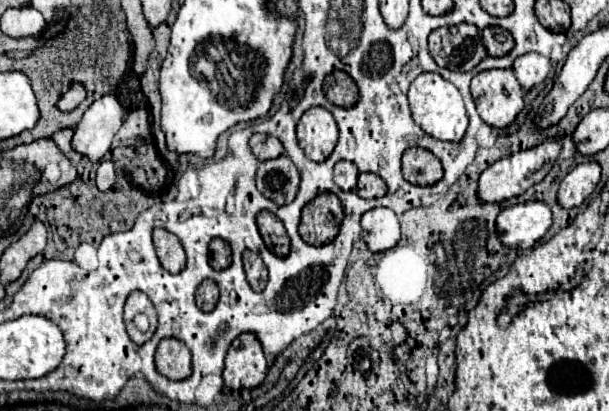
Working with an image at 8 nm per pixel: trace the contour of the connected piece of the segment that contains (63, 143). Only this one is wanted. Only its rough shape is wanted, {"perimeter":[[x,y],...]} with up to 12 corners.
{"perimeter":[[70,128],[52,134],[56,146],[76,164],[82,156],[70,146]]}

